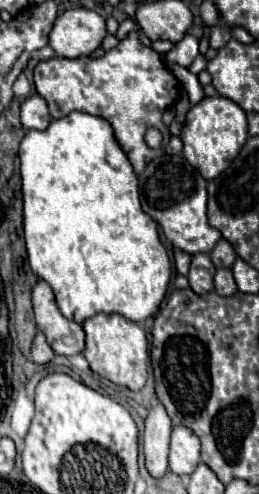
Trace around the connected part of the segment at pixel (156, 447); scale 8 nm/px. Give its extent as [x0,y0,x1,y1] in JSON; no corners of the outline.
[143,401,173,477]

